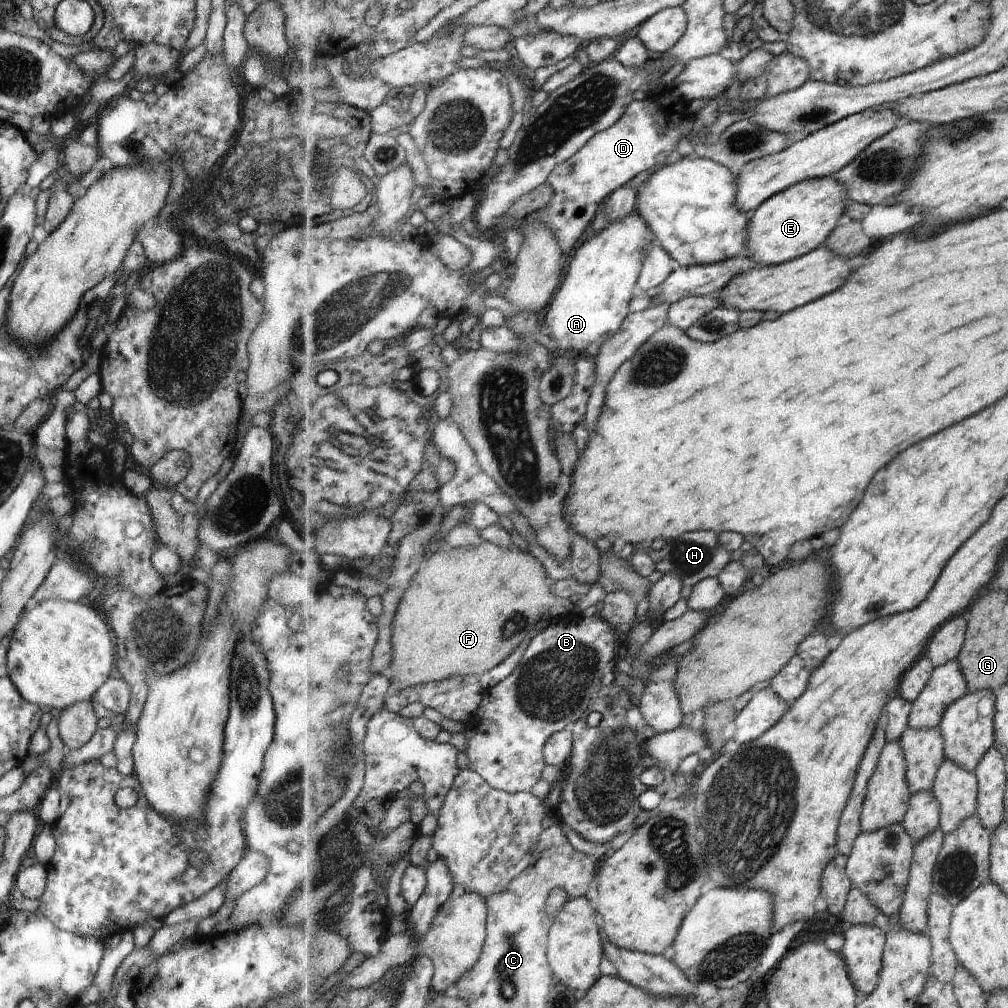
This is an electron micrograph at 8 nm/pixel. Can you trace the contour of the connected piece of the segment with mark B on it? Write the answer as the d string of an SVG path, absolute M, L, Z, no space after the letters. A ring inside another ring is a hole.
M580 613L551 620L549 626L534 636L523 651L517 668L501 682L485 688L481 706L475 711L476 734L468 741L468 768L480 774L492 787L508 793L530 791L541 779L546 764L545 743L557 731L577 722L589 711L593 694L603 684L609 662L615 661L617 632L610 622L597 613L583 617Z

